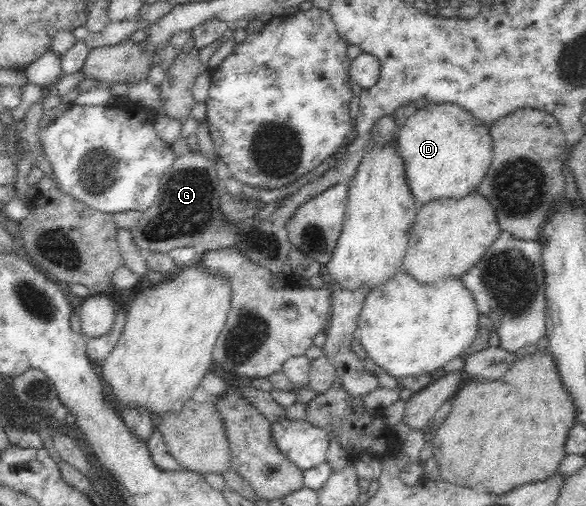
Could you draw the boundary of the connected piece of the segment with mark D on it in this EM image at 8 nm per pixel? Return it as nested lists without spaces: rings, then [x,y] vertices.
[[[426,104],[418,109],[397,130],[395,142],[417,211],[433,200],[460,200],[475,192],[487,175],[494,148],[488,127],[455,104]]]

